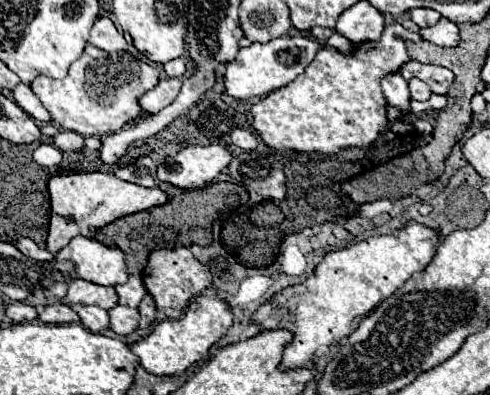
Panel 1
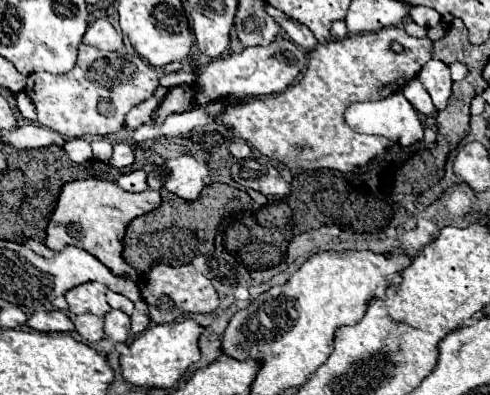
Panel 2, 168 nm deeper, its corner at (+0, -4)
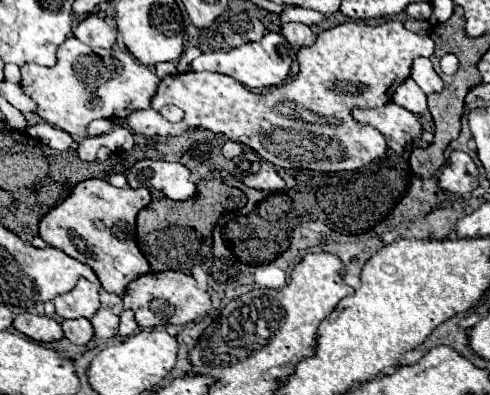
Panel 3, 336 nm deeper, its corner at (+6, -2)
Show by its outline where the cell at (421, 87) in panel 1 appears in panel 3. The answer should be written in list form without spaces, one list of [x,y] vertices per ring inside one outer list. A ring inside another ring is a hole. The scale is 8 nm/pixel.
[[[412,78],[404,80],[398,86],[398,90],[394,92],[394,98],[392,100],[398,106],[410,110],[412,114],[424,114],[428,110],[428,106],[426,106],[426,94],[420,90],[420,86]]]

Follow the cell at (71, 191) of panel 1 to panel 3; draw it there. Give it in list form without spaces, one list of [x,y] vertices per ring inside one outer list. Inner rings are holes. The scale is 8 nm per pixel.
[[[84,180],[80,182],[72,194],[58,204],[54,210],[50,210],[42,220],[40,220],[40,236],[44,242],[48,242],[52,248],[62,250],[64,254],[76,258],[78,262],[90,266],[94,274],[98,276],[102,288],[110,294],[122,296],[126,286],[136,280],[142,274],[148,274],[152,268],[144,254],[140,252],[136,244],[136,214],[150,204],[150,192],[146,188],[114,188],[106,180]]]

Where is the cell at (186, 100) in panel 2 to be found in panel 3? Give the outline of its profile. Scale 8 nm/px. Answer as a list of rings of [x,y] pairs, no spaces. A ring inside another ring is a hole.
[[[386,20],[380,24],[366,22],[344,22],[322,30],[316,38],[316,44],[310,48],[298,50],[298,74],[292,82],[270,88],[268,92],[256,94],[242,86],[232,76],[220,72],[182,72],[164,78],[158,84],[158,92],[152,98],[152,106],[148,110],[132,112],[126,122],[128,126],[144,136],[180,136],[188,128],[206,128],[214,134],[224,134],[234,142],[242,142],[258,152],[264,160],[280,166],[280,168],[310,168],[318,172],[340,172],[340,170],[356,170],[364,164],[378,160],[386,154],[384,136],[362,122],[352,118],[354,108],[382,108],[392,100],[396,88],[410,76],[410,68],[414,58],[432,56],[434,42],[430,36],[420,36],[404,28],[398,20]],[[166,104],[174,104],[184,110],[184,120],[172,124],[160,116],[160,108]]]

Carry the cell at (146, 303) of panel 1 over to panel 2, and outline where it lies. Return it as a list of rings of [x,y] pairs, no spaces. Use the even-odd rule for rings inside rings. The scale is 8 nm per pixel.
[[[144,300],[136,302],[136,308],[132,312],[132,332],[140,334],[150,326],[150,316],[148,316],[148,304]]]

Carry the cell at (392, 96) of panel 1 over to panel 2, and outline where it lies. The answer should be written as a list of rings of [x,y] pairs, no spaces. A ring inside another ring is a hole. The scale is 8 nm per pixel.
[[[394,92],[386,98],[382,98],[380,102],[358,102],[354,106],[350,106],[346,110],[346,122],[362,132],[362,134],[376,134],[376,136],[384,136],[392,142],[398,142],[402,146],[410,146],[414,142],[422,140],[422,124],[418,120],[418,112],[414,110],[414,106],[404,98],[402,92]]]

